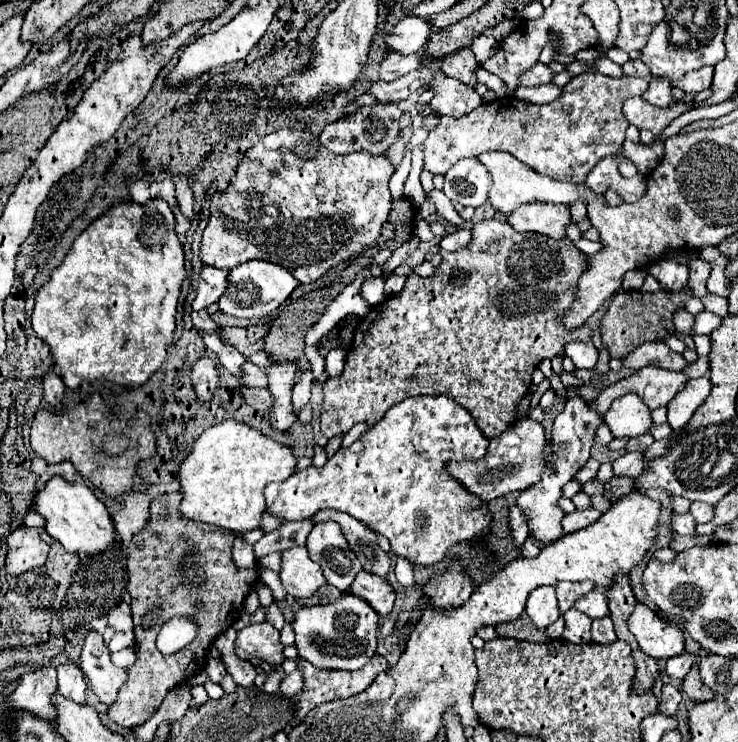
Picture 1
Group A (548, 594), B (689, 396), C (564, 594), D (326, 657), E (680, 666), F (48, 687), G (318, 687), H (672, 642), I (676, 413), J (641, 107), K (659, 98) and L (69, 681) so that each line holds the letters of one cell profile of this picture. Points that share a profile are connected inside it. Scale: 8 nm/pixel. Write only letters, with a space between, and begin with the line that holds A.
A
B I
C
D
E
F
G
H
J
K
L

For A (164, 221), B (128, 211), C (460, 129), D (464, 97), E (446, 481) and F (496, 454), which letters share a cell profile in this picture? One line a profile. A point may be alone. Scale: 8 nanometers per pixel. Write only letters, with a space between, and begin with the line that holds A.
A B
C
D
E
F

